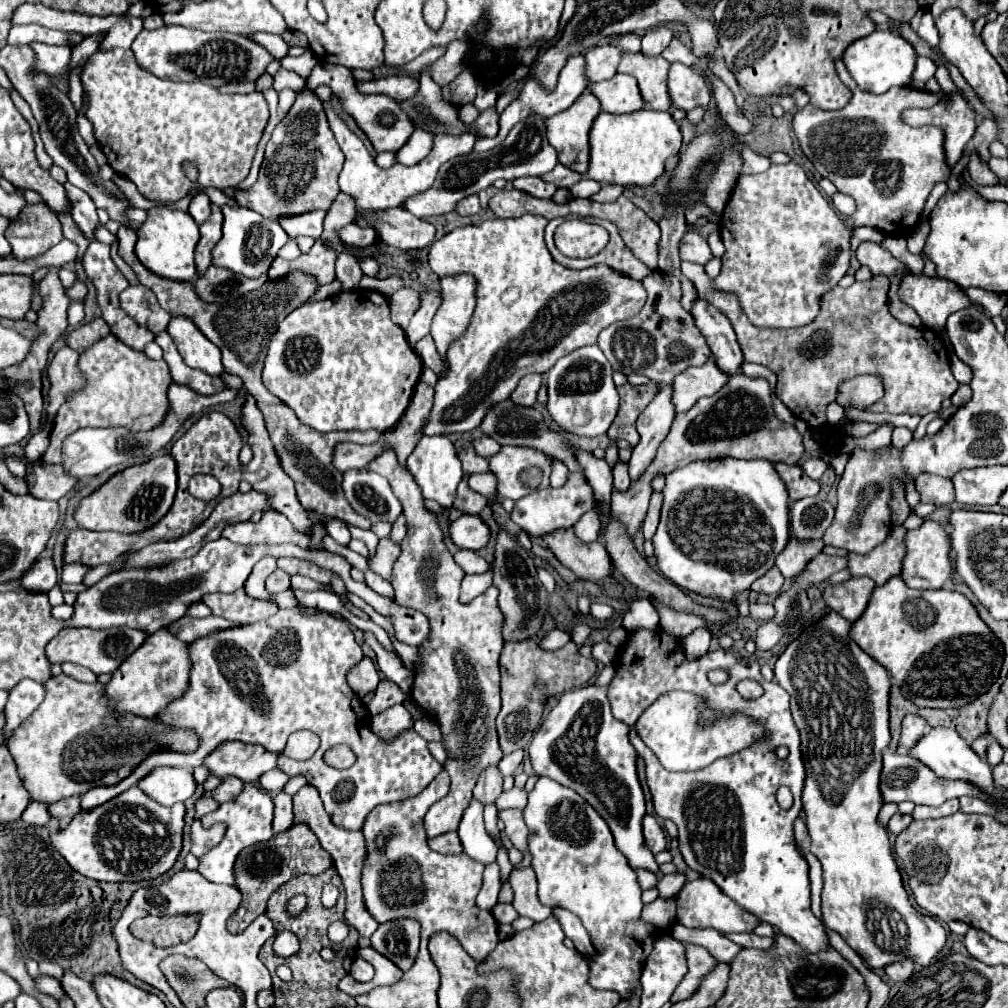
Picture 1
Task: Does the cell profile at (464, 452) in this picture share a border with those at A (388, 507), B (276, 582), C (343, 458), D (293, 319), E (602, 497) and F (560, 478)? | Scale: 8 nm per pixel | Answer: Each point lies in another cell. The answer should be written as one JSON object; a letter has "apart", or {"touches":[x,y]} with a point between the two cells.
{"A":"apart","B":"apart","C":"apart","D":"apart","E":"apart","F":"apart"}

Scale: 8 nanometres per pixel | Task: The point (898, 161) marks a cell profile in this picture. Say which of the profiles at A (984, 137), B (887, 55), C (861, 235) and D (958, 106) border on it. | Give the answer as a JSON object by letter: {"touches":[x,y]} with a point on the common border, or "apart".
{"A":"apart","B":{"touches":[866,90]},"C":{"touches":[873,226]},"D":{"touches":[927,125]}}

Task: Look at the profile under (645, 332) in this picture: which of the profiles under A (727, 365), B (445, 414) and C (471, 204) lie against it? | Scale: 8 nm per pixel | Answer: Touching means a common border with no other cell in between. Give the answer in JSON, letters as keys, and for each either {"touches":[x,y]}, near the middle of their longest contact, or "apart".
{"A":{"touches":[701,333]},"B":{"touches":[628,318]},"C":"apart"}

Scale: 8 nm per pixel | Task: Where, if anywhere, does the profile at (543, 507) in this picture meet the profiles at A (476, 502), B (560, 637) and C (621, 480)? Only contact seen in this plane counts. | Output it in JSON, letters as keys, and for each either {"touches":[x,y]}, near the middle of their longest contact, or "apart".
{"A":"apart","B":"apart","C":"apart"}

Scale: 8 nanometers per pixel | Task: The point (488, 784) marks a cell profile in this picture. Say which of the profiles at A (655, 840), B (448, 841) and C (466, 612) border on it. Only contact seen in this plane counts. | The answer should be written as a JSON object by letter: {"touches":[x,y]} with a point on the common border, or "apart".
{"A":"apart","B":"apart","C":{"touches":[480,778]}}

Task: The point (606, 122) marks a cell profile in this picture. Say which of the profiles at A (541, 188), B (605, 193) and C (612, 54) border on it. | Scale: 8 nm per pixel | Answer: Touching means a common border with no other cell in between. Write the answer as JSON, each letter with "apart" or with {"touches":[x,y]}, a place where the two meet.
{"A":"apart","B":{"touches":[614,182]},"C":"apart"}

